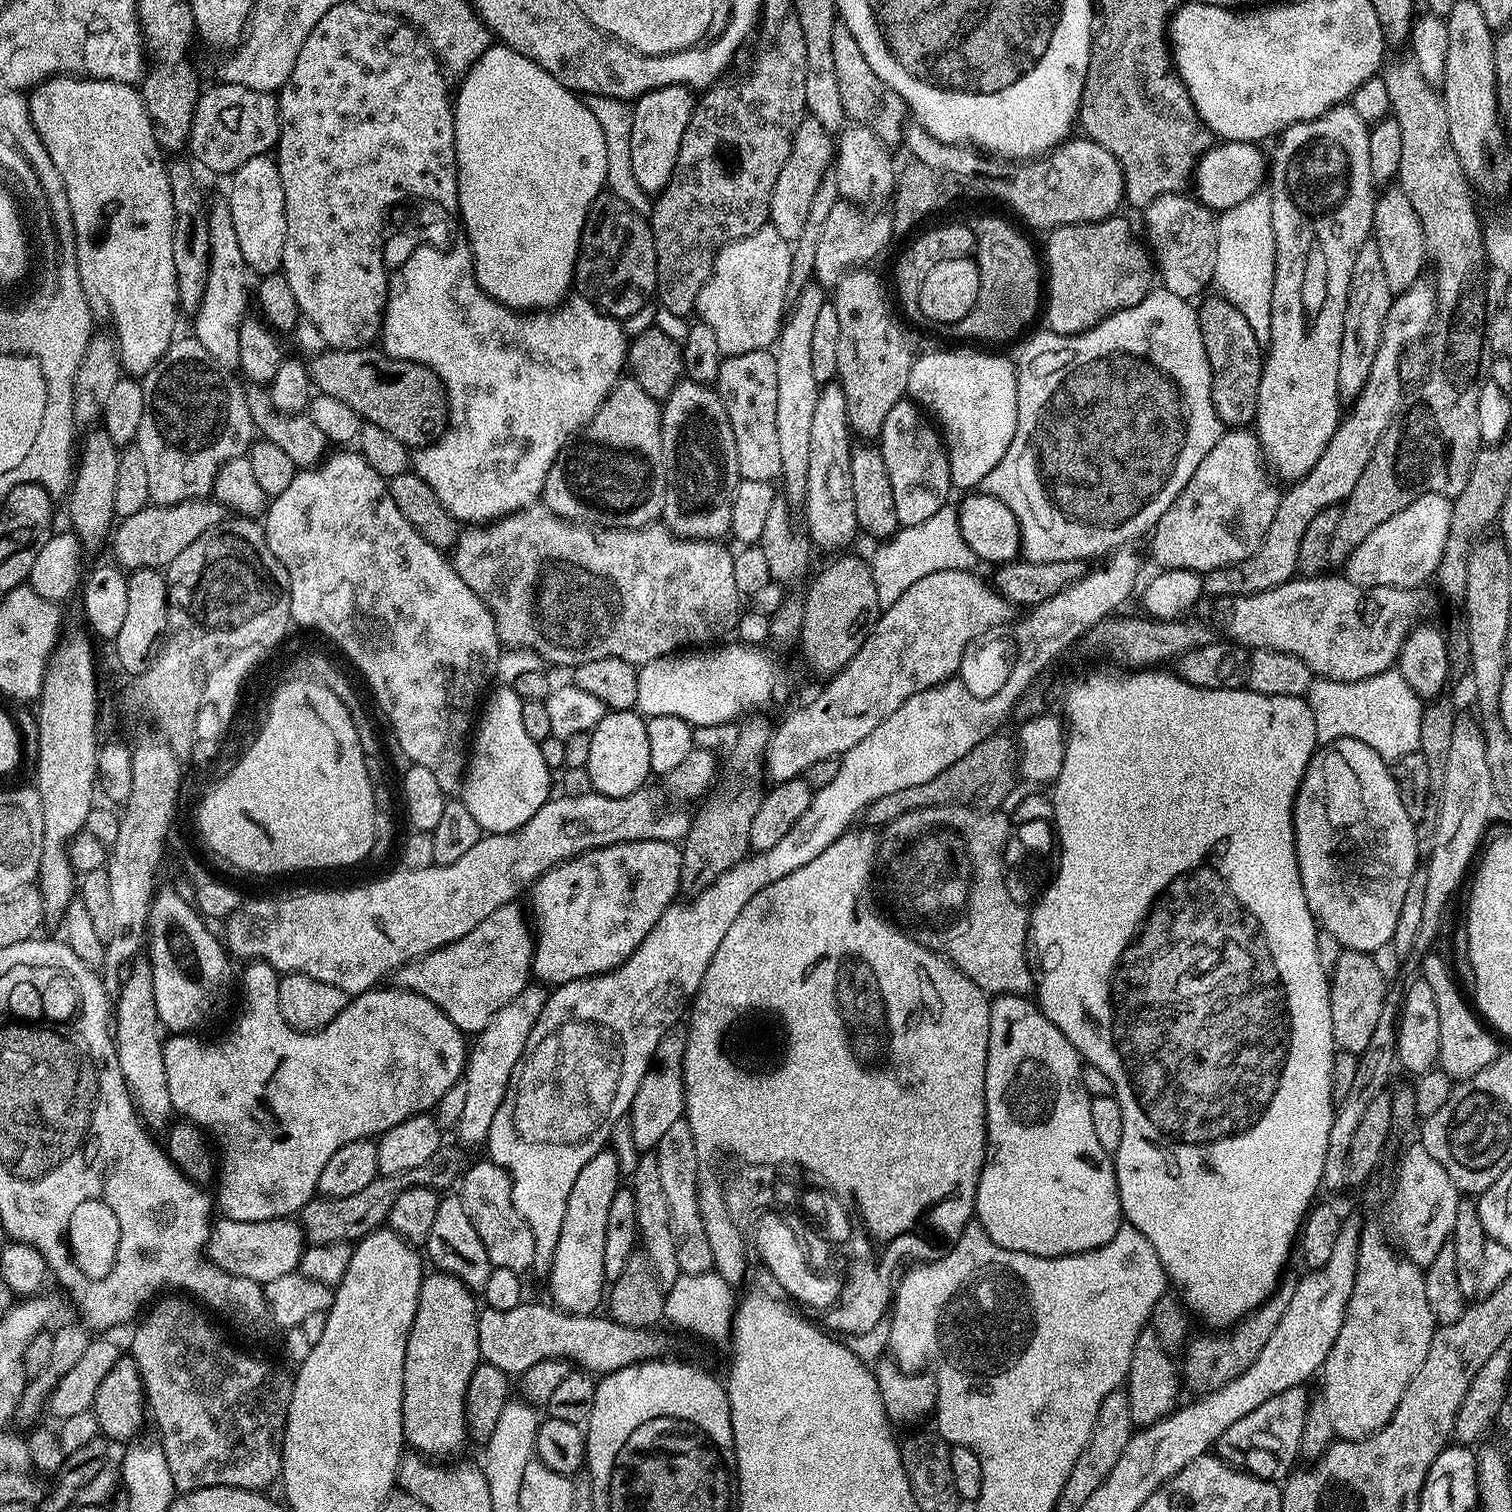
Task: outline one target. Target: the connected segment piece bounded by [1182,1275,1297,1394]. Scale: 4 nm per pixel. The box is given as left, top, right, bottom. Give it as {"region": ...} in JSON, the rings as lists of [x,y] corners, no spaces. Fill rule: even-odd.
{"region":[[[1285,1275],[1283,1279],[1281,1279],[1280,1283],[1276,1285],[1276,1291],[1273,1292],[1272,1295],[1269,1296],[1268,1299],[1265,1300],[1264,1303],[1261,1304],[1259,1308],[1255,1308],[1253,1312],[1248,1313],[1248,1315],[1244,1316],[1238,1323],[1232,1325],[1232,1327],[1230,1328],[1216,1330],[1213,1331],[1211,1334],[1208,1334],[1212,1336],[1200,1336],[1197,1338],[1197,1340],[1195,1337],[1195,1339],[1193,1339],[1191,1343],[1187,1345],[1186,1353],[1188,1352],[1188,1357],[1185,1358],[1184,1364],[1182,1360],[1183,1383],[1187,1385],[1187,1387],[1189,1384],[1189,1386],[1192,1387],[1194,1391],[1196,1391],[1196,1394],[1207,1394],[1209,1392],[1214,1392],[1219,1388],[1224,1388],[1228,1383],[1231,1382],[1231,1380],[1233,1380],[1234,1378],[1238,1378],[1241,1374],[1243,1374],[1245,1370],[1247,1370],[1247,1368],[1249,1368],[1249,1366],[1252,1365],[1252,1363],[1254,1362],[1254,1358],[1258,1358],[1258,1353],[1262,1350],[1262,1346],[1266,1346],[1266,1342],[1270,1339],[1270,1334],[1274,1334],[1274,1330],[1277,1328],[1279,1320],[1282,1319],[1282,1314],[1286,1314],[1286,1310],[1290,1306],[1290,1301],[1294,1299],[1294,1290],[1296,1289],[1296,1282],[1297,1277],[1295,1275],[1293,1276]]]}

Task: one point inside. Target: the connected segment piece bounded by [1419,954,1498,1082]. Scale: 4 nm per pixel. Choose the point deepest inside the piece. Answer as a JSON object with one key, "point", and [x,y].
{"point":[1465,1046]}

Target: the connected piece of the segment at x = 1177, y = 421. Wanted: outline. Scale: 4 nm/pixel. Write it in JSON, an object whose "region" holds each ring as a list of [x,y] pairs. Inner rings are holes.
{"region":[[[1163,286],[1148,293],[1142,302],[1130,306],[1126,310],[1118,310],[1107,316],[1100,324],[1092,327],[1091,333],[1079,332],[1077,336],[1060,336],[1057,332],[1043,330],[1020,352],[1020,361],[1015,361],[1016,389],[1018,390],[1018,414],[1014,438],[1010,440],[1010,450],[994,466],[986,481],[988,495],[998,498],[1010,510],[1014,510],[1014,518],[1018,518],[1020,527],[1020,550],[1023,559],[1030,562],[1058,562],[1060,552],[1056,546],[1056,536],[1064,540],[1065,560],[1091,561],[1091,556],[1103,557],[1111,550],[1131,545],[1139,536],[1147,537],[1156,520],[1178,498],[1180,488],[1186,486],[1190,478],[1194,478],[1194,470],[1198,470],[1198,462],[1214,450],[1220,441],[1222,425],[1212,405],[1212,375],[1210,362],[1206,358],[1206,346],[1202,346],[1202,330],[1198,326],[1196,308],[1187,299],[1172,294]],[[1054,502],[1054,508],[1048,504]]]}

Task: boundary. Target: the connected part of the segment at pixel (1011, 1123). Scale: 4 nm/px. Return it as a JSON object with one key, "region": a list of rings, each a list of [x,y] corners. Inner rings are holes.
{"region":[[[996,996],[990,1003],[990,1046],[988,1047],[988,1057],[986,1058],[986,1122],[988,1123],[988,1149],[984,1155],[984,1165],[982,1166],[982,1174],[978,1182],[978,1190],[976,1191],[976,1211],[974,1213],[975,1223],[982,1226],[982,1230],[988,1237],[998,1246],[1002,1246],[1006,1250],[1018,1250],[1026,1254],[1034,1254],[1035,1256],[1078,1256],[1081,1252],[1089,1252],[1098,1246],[1102,1246],[1106,1242],[1110,1242],[1114,1238],[1114,1234],[1118,1234],[1122,1223],[1122,1213],[1120,1211],[1120,1191],[1116,1185],[1116,1166],[1114,1163],[1113,1153],[1102,1150],[1102,1145],[1098,1143],[1098,1138],[1094,1134],[1094,1126],[1090,1119],[1090,1102],[1092,1096],[1090,1092],[1084,1089],[1084,1080],[1080,1077],[1080,1064],[1082,1065],[1082,1057],[1071,1042],[1062,1034],[1062,1030],[1058,1030],[1058,1026],[1051,1024],[1043,1012],[1035,1003],[1031,1004],[1028,996]]]}

